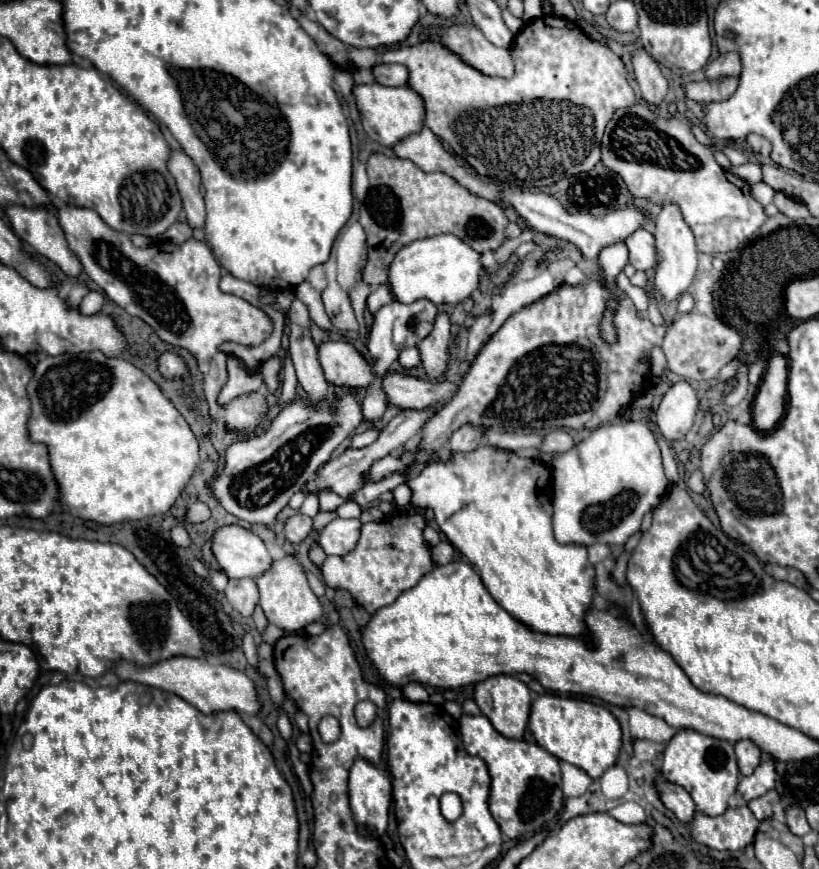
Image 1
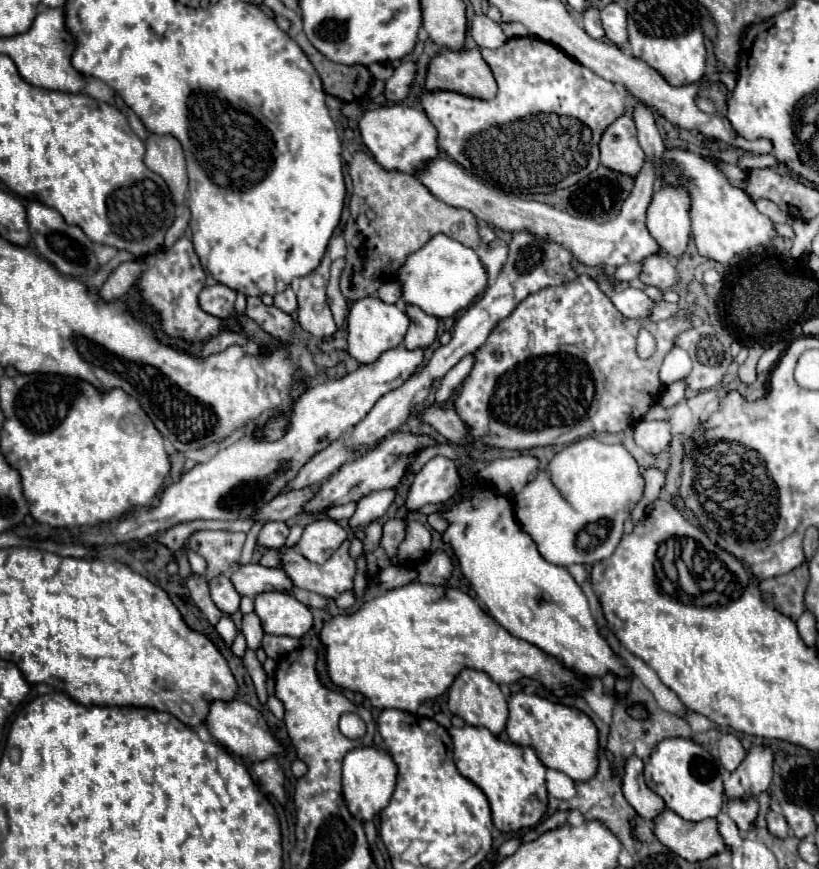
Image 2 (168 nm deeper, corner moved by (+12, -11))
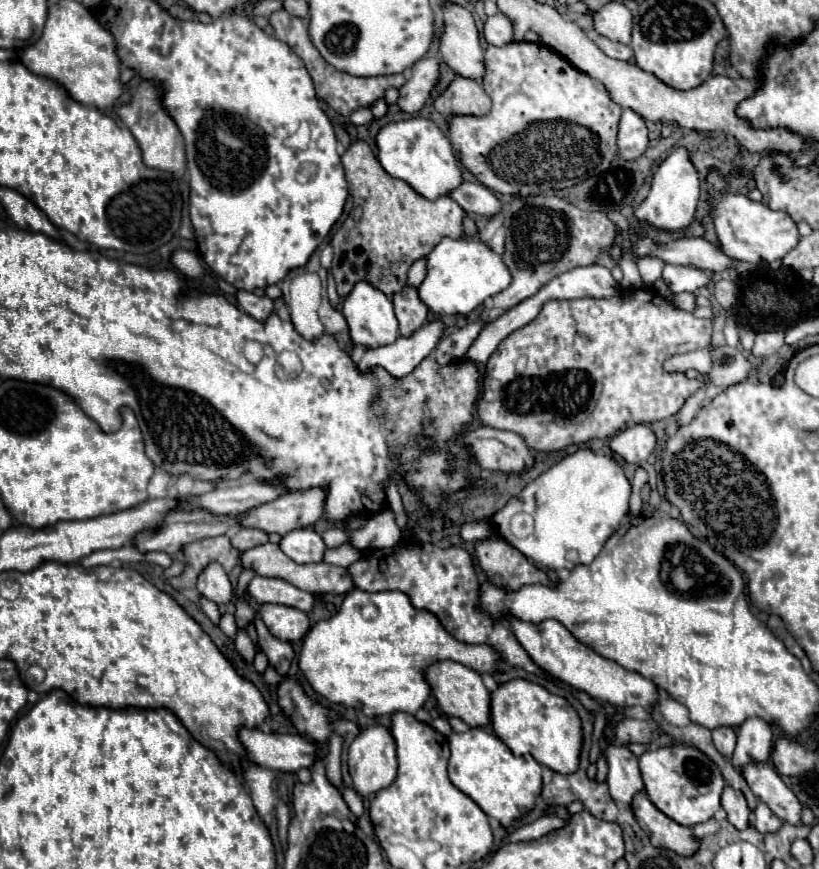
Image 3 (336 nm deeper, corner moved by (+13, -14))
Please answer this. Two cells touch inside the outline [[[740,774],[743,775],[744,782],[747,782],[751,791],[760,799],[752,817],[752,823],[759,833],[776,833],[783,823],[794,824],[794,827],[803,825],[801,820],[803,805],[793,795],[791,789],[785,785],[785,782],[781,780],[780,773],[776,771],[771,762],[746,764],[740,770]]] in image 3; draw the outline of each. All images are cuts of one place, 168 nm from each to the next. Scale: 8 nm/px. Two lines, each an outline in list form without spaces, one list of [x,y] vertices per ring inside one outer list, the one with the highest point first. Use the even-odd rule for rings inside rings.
[[[771,762],[746,764],[740,774],[760,802],[765,803],[781,821],[794,824],[794,827],[803,825],[803,805],[781,780]]]
[[[759,802],[752,817],[752,823],[761,834],[776,833],[784,821],[781,821],[765,803]]]

